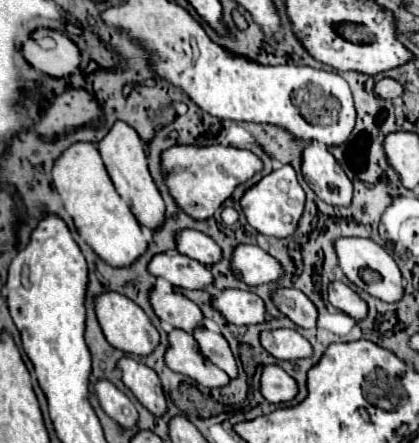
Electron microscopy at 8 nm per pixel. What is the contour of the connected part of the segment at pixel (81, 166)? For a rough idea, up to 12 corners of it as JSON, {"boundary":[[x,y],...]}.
{"boundary":[[93,143],[71,145],[53,183],[77,233],[111,267],[149,247]]}

